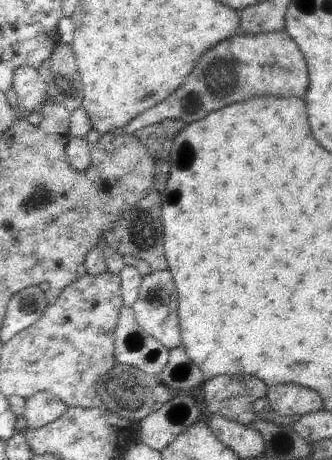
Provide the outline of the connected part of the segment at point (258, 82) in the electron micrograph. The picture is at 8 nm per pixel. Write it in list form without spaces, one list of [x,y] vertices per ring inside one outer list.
[[[285,29],[258,35],[240,32],[232,36],[232,39],[224,39],[222,43],[212,47],[198,61],[184,85],[181,85],[172,95],[142,115],[138,115],[126,127],[116,130],[115,133],[118,136],[122,133],[133,134],[139,129],[162,123],[165,119],[182,120],[189,124],[204,119],[206,115],[230,103],[246,101],[254,95],[264,95],[264,93],[280,95],[284,99],[292,95],[296,95],[298,99],[304,99],[308,89],[308,73],[304,54]]]

